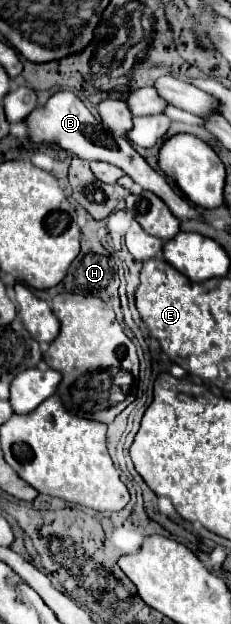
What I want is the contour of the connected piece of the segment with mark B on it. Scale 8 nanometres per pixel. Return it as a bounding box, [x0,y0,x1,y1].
[26,91,202,221]

